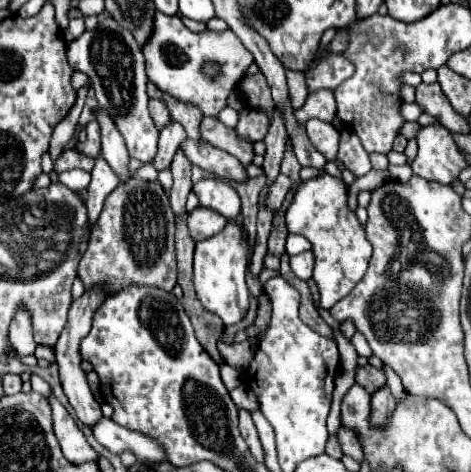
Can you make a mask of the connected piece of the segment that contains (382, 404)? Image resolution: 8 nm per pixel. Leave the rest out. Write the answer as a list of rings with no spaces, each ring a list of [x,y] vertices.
[[[383,387],[377,393],[373,393],[373,397],[371,397],[371,425],[375,425],[377,429],[383,429],[393,413],[393,409],[395,409],[395,399],[393,399],[389,387]]]

